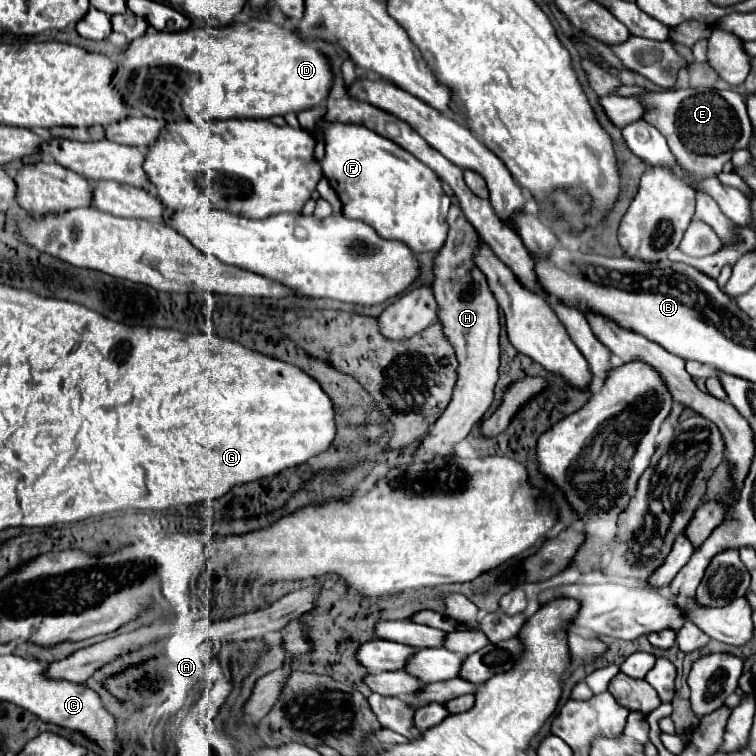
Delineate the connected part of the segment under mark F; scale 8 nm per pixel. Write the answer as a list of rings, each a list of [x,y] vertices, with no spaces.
[[[327,124],[325,128],[325,158],[321,160],[323,176],[337,192],[343,204],[343,216],[349,220],[363,220],[373,226],[379,236],[387,240],[405,242],[415,254],[437,252],[447,240],[447,210],[451,198],[443,192],[439,176],[431,172],[413,154],[399,148],[395,142],[359,124]]]

